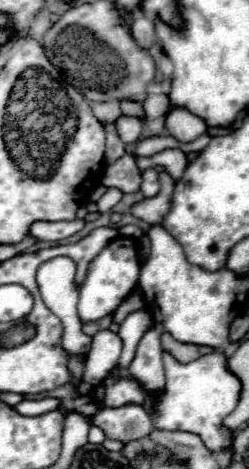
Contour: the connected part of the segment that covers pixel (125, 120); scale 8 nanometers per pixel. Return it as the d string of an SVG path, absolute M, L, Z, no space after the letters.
M121 115L117 121L115 121L115 127L117 127L117 135L123 143L135 143L139 141L141 137L141 131L143 131L143 121L137 119L137 117L127 117L127 115Z

